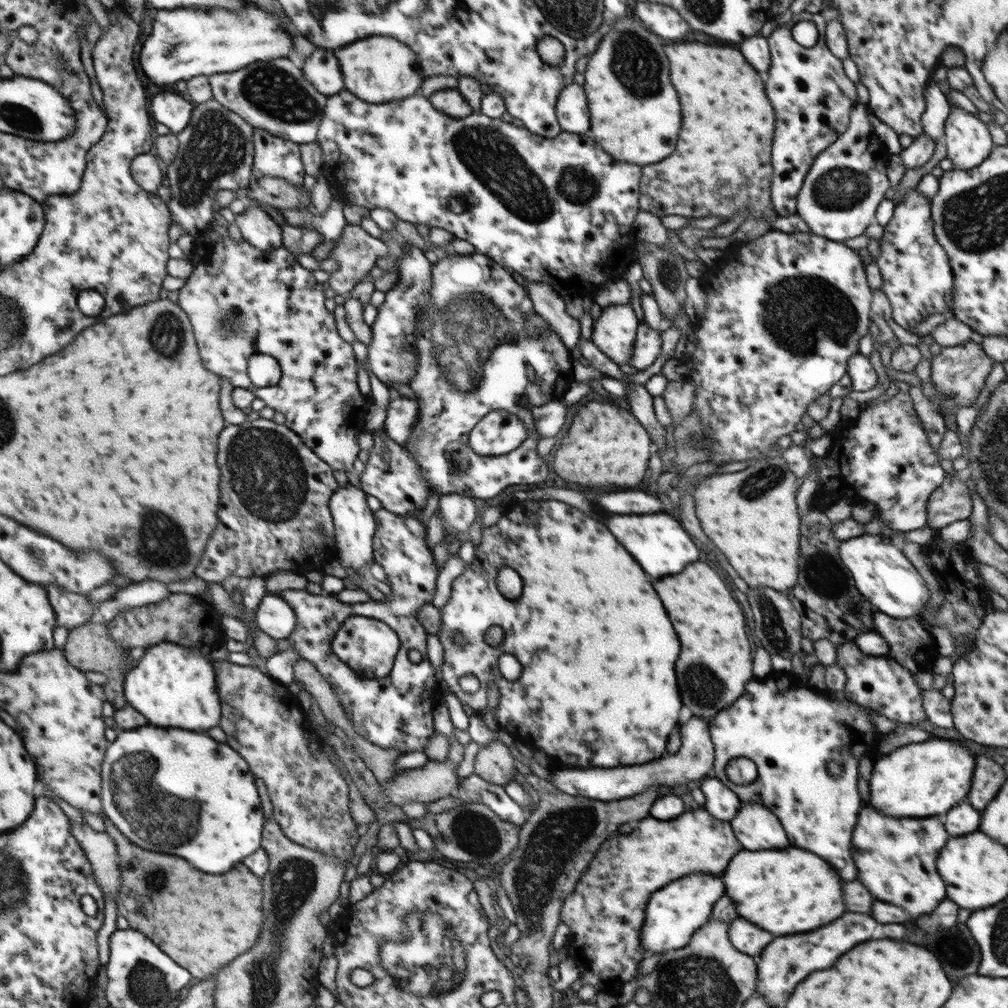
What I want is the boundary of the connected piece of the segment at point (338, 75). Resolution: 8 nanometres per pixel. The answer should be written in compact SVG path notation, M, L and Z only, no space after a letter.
M318 50L311 54L304 62L302 72L308 82L322 94L332 96L344 90L344 76L332 50Z

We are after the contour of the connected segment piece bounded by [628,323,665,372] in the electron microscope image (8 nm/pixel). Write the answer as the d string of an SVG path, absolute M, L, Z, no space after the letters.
M644 323L639 324L632 358L628 362L636 372L646 370L658 358L660 352L665 350L661 333L661 331L652 330Z

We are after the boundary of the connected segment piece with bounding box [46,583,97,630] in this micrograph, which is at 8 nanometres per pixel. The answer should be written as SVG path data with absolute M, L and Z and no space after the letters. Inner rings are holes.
M48 583L47 594L51 596L60 625L66 625L72 630L95 618L97 604L92 604L86 596L70 592L64 587Z

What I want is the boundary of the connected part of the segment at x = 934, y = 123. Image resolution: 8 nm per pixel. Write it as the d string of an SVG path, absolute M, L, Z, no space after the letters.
M933 79L926 86L924 96L926 110L921 116L923 132L930 140L935 140L945 133L945 122L949 115L948 98Z

